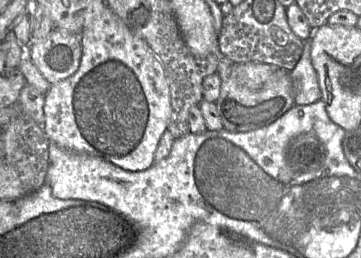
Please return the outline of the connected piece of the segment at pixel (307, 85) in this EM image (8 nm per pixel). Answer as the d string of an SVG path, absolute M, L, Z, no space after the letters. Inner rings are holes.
M312 28L309 39L304 42L300 60L290 72L296 105L308 105L322 99L318 75L312 65L310 54L311 41L316 30Z

